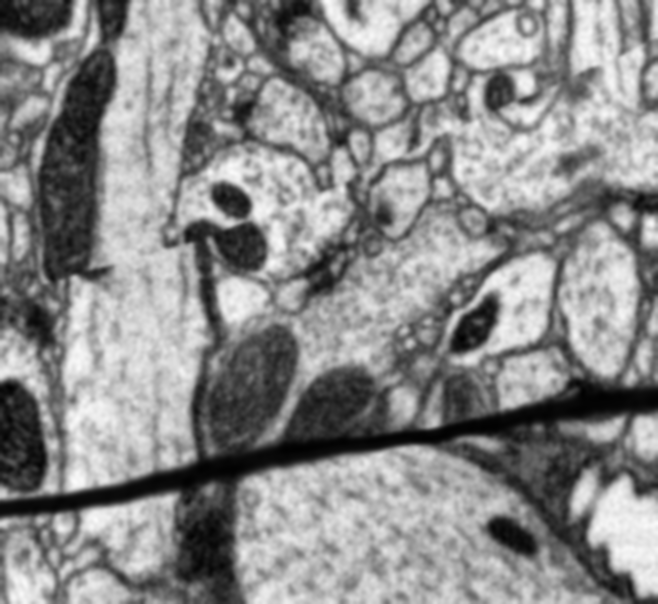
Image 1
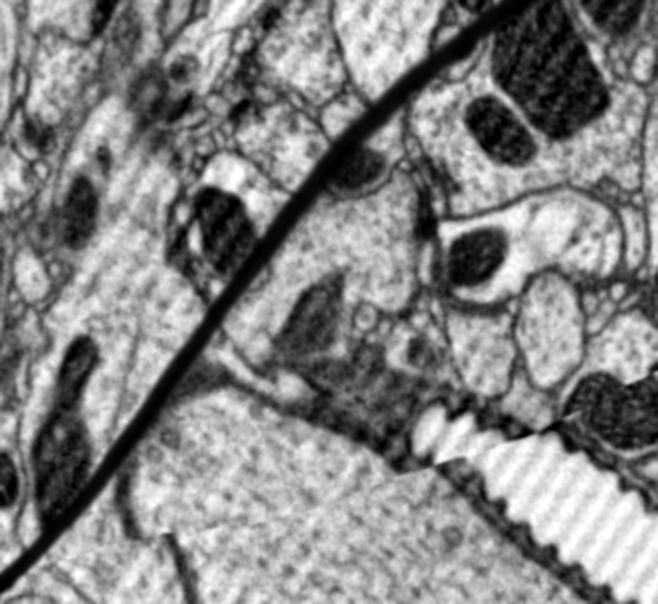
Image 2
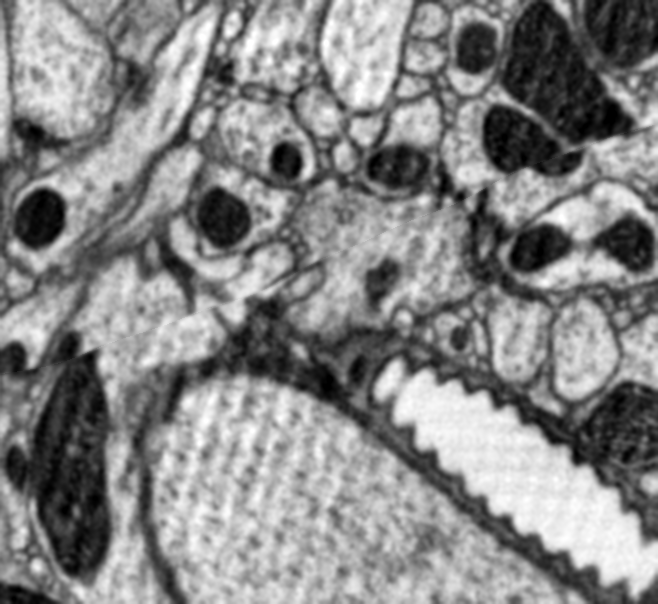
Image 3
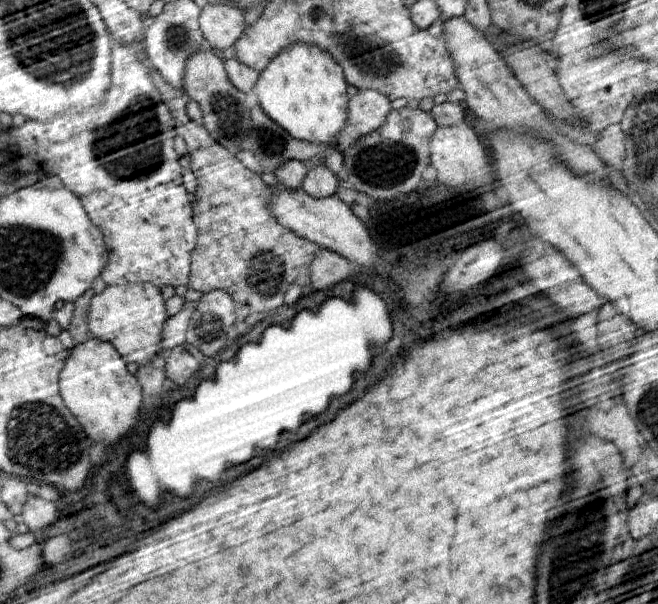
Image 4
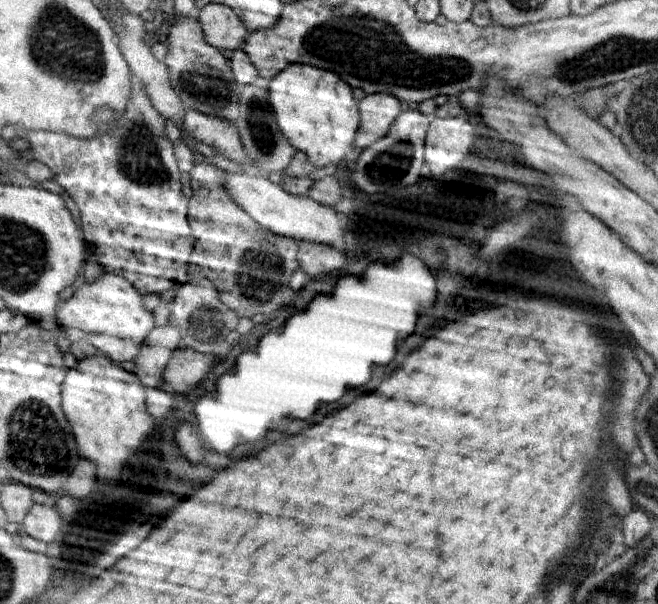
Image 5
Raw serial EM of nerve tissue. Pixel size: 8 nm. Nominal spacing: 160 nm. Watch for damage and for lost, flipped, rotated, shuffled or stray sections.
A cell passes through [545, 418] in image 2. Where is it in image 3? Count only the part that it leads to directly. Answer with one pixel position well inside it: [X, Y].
[542, 397]

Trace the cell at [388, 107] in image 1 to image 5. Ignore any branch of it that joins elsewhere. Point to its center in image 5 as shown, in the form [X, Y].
[376, 112]

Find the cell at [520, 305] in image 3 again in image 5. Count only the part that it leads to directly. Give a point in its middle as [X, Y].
[109, 314]

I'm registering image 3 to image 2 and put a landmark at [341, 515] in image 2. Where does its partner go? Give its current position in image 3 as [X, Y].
[347, 525]

